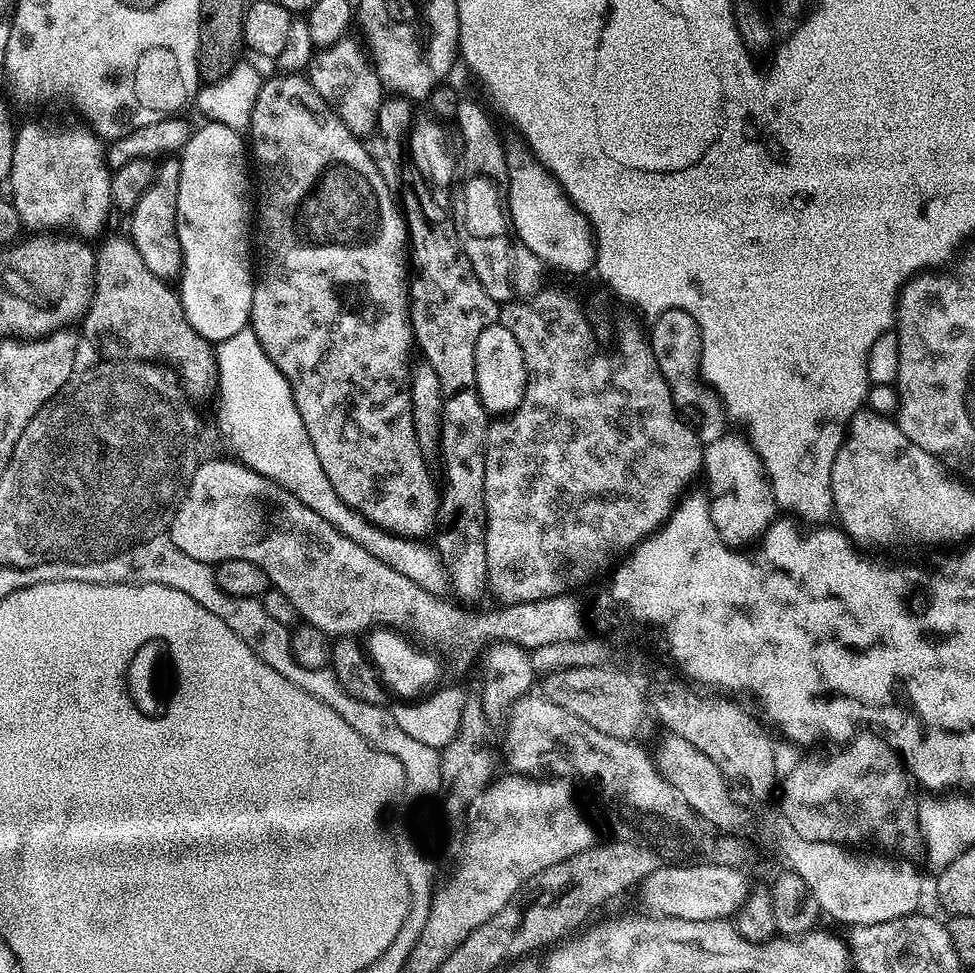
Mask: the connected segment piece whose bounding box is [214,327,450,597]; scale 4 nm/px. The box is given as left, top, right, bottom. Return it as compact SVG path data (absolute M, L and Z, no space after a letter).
M251 327L234 334L234 338L219 341L214 351L215 387L218 392L220 388L216 420L220 423L220 432L224 435L229 450L233 452L229 453L239 463L294 494L294 498L310 506L310 510L314 510L318 518L326 518L326 522L330 522L334 530L350 538L350 542L358 542L358 546L362 546L366 554L374 554L378 562L386 562L390 570L406 574L410 582L422 586L422 590L430 590L430 594L447 597L450 592L447 570L431 543L420 538L385 532L358 510L346 506L346 502L342 502L342 498L334 494L334 486L330 486L330 478L326 478L326 470L322 470L322 462L318 462L318 454L314 454L310 434L306 434L306 426L302 426L302 414L298 414L298 406L294 402L290 386L278 366L270 362L266 350L262 350Z

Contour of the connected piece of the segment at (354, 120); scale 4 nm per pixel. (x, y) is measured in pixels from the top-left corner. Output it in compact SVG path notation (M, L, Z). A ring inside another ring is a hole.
M345 38L313 52L306 69L306 79L355 136L367 138L376 126L380 103L386 99L386 89L380 83L376 65L372 63L365 45L359 39L352 39Z

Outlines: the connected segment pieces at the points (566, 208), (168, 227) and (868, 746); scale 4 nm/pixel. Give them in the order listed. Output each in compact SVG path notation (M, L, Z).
M531 163L521 166L520 176L512 174L508 177L508 214L514 235L538 258L550 261L550 266L580 272L580 268L588 268L588 260L592 260L594 244L588 244L588 231L592 226L572 206L551 173L537 163Z
M164 158L156 164L156 177L150 182L146 194L134 205L130 213L132 245L142 254L142 262L150 274L154 274L165 282L179 277L184 271L184 255L178 242L178 182L180 181L180 161L176 158Z
M857 735L829 760L824 760L813 768L796 768L785 780L783 777L784 797L781 798L779 807L803 839L847 846L872 843L877 844L875 847L880 850L894 850L890 848L896 848L903 840L917 835L917 801L912 800L912 792L908 789L910 778L900 758L879 735L864 735L868 736Z

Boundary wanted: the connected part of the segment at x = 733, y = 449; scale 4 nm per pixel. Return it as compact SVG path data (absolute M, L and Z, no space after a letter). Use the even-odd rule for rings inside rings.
M725 434L720 440L707 445L704 450L704 466L702 469L704 478L708 478L708 484L712 487L710 491L710 507L712 510L712 521L723 538L724 543L729 546L748 546L752 539L763 537L778 516L778 505L772 493L772 484L764 474L764 467L756 456L747 439L731 434Z

